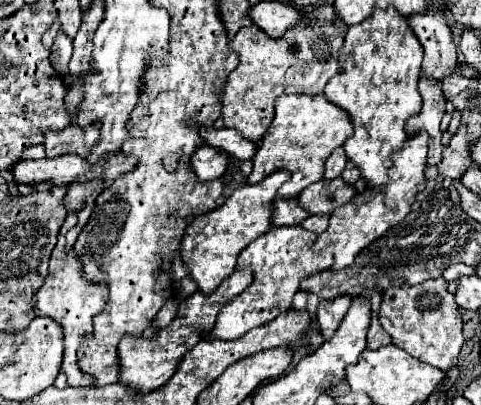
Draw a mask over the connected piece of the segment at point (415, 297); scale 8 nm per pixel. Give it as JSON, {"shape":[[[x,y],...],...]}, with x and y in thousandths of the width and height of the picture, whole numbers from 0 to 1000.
{"shape":[[[921,684],[888,689],[863,709],[809,709],[796,723],[788,758],[788,798],[813,827],[821,852],[879,896],[900,901],[921,921],[954,896],[950,877],[967,847],[958,817],[963,793],[946,728],[929,719],[929,694]]]}

